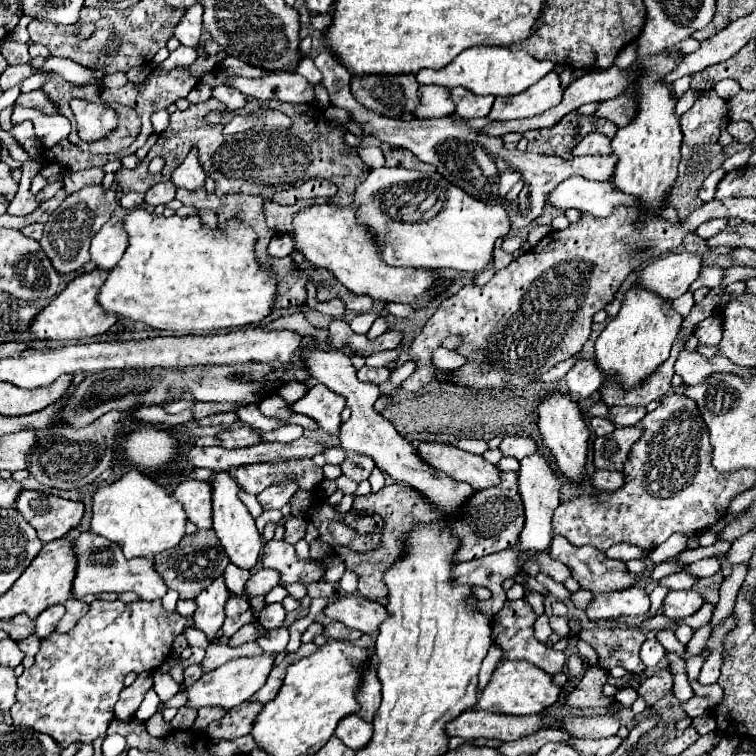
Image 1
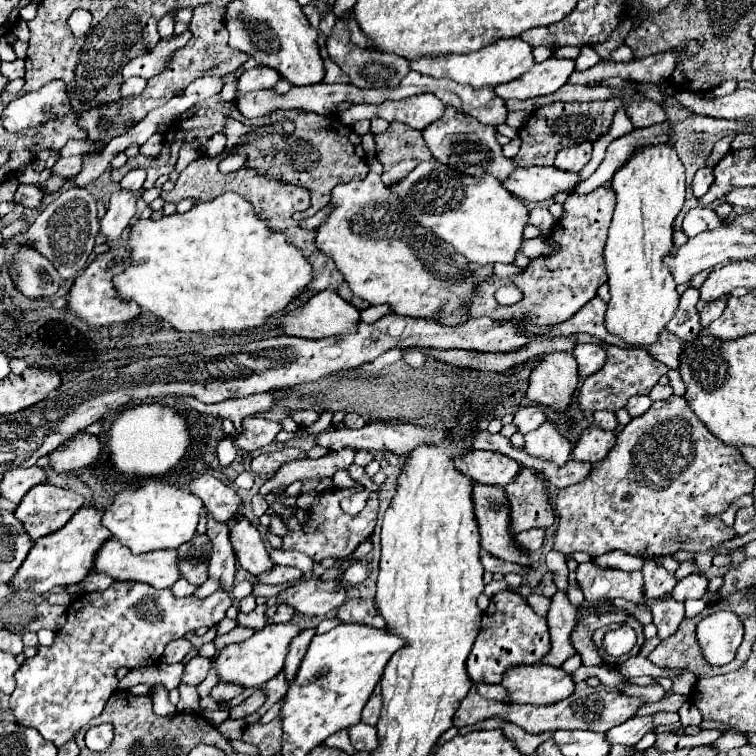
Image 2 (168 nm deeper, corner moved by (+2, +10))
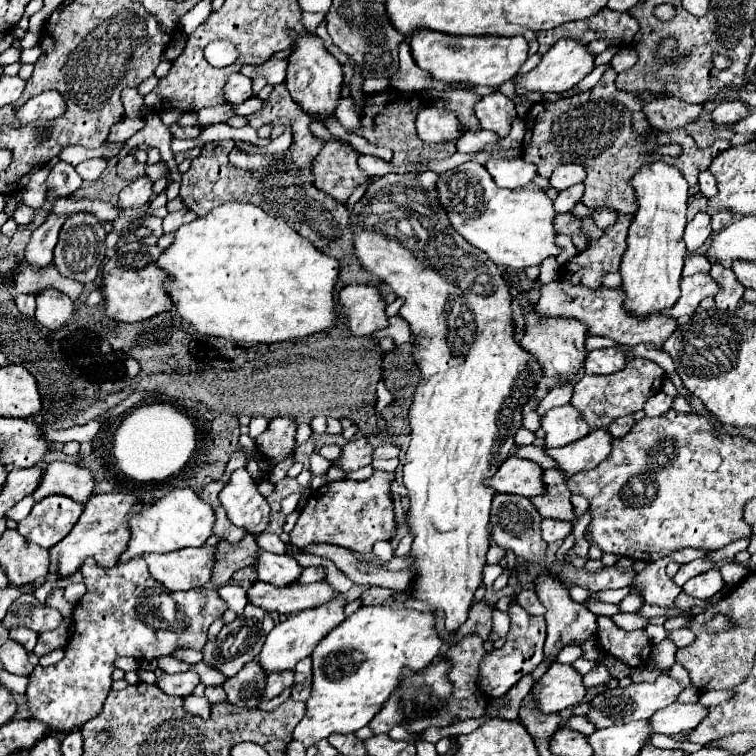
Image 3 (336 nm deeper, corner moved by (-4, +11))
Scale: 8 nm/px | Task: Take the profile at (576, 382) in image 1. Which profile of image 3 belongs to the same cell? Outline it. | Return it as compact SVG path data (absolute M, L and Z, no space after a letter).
M596 349L590 351L584 361L584 371L590 375L618 373L626 365L626 355L620 349Z

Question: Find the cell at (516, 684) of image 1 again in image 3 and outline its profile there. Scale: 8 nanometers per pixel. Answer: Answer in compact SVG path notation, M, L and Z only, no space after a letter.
M554 663L534 685L534 695L542 713L556 713L582 703L586 687L582 675L572 665Z

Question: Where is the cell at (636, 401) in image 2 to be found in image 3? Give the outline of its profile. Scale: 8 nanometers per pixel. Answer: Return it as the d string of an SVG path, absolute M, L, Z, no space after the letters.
M658 393L654 397L650 397L644 405L644 413L650 415L650 417L660 417L662 413L668 413L672 409L672 403L674 403L674 397L666 395L666 393Z

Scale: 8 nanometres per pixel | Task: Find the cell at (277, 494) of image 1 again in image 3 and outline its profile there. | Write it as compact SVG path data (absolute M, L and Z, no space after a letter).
M358 437L342 447L342 457L336 461L336 465L340 465L346 473L356 471L372 463L372 453L374 453L372 443L366 437Z

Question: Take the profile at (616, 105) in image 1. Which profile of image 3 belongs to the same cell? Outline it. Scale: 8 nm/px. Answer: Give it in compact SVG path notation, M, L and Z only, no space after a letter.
M674 97L644 103L644 115L648 117L650 125L660 131L672 131L688 123L694 123L698 121L700 113L702 113L702 105L690 105Z

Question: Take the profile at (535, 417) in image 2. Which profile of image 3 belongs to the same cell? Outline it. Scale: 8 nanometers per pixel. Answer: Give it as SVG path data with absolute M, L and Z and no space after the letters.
M566 381L566 383L560 383L560 385L552 387L552 389L548 391L548 395L540 401L540 405L538 405L536 413L538 413L538 415L546 415L546 411L548 411L548 409L570 403L572 387L574 387L574 385L572 385L572 381Z

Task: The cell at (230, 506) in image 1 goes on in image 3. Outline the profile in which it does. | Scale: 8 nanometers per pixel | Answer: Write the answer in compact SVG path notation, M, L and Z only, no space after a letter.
M260 553L258 559L258 577L260 581L272 583L276 587L284 587L296 583L302 573L298 561L290 555L274 555L274 553Z

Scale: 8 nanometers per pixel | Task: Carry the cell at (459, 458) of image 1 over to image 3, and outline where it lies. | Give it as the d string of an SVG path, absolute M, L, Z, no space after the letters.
M508 457L498 469L498 473L486 481L486 485L490 485L498 493L538 497L544 493L542 473L544 469L534 461L526 461L520 457Z

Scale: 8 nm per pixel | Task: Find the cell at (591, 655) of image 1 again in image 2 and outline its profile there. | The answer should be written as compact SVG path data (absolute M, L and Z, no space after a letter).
M570 572L568 576L568 589L567 589L567 595L570 600L570 602L573 605L579 606L581 603L585 600L583 592L578 586L578 582L576 580L576 574L575 572Z

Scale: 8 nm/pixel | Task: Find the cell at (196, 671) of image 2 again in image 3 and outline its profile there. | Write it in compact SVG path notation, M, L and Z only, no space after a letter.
M192 671L186 673L176 673L176 675L162 675L156 685L166 693L166 695L178 695L178 697L188 697L192 695L194 687L200 683L198 675Z

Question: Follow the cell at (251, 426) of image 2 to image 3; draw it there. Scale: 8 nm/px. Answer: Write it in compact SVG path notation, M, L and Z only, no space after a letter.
M276 417L270 421L270 427L256 439L256 447L262 449L264 457L274 457L280 463L294 455L296 429L296 421Z

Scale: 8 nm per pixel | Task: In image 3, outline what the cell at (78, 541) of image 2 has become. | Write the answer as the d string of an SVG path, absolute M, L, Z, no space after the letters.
M126 493L92 495L88 499L88 503L84 505L84 513L78 519L78 523L74 525L74 529L58 545L54 545L50 549L54 571L60 577L72 575L82 567L82 563L88 557L96 559L98 565L102 565L102 567L114 567L118 563L120 555L128 547L128 539L130 539L128 521L130 521L130 517L138 515L138 511L142 511L142 503L134 495L126 495Z

